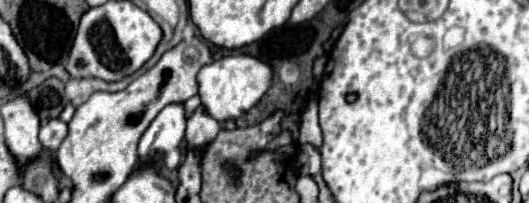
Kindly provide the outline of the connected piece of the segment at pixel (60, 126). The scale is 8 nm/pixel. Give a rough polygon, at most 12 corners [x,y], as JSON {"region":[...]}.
{"region":[[54,118],[40,128],[40,142],[56,152],[68,126]]}

